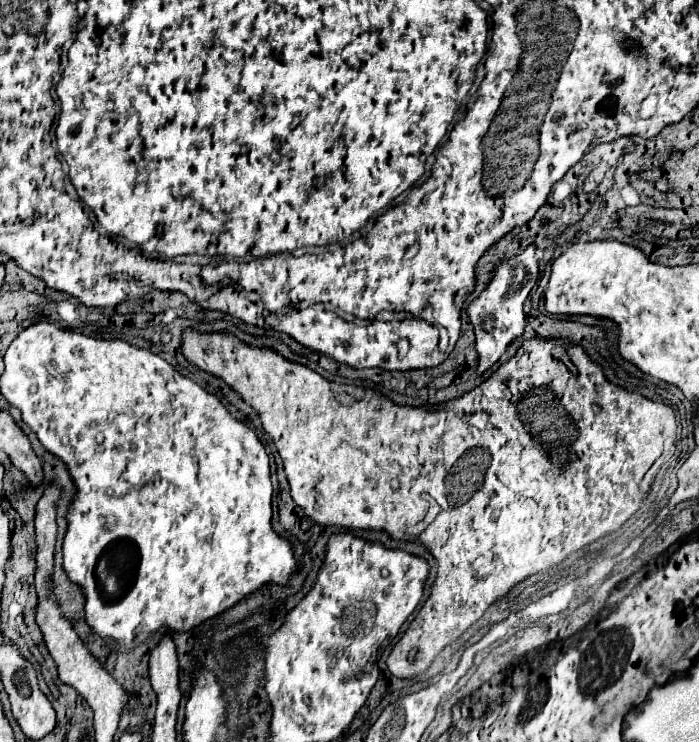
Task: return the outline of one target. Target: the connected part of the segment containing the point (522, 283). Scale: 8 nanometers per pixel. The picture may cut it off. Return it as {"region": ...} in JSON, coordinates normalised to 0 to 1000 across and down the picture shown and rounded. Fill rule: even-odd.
{"region":[[[754,332],[745,342],[734,345],[731,350],[714,356],[705,364],[705,377],[700,380],[697,391],[671,412],[671,429],[674,437],[680,439],[680,472],[685,477],[685,488],[682,488],[682,499],[680,504],[688,507],[691,501],[697,501],[714,482],[717,477],[725,472],[725,466],[742,456],[751,445],[751,423],[748,423],[748,407],[754,404],[760,388],[768,380],[768,334],[765,332]]]}

